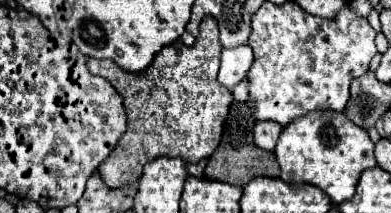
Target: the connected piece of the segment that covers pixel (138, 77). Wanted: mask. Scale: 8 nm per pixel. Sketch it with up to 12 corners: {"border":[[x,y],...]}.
{"border":[[217,20],[139,74],[87,60],[123,96],[127,130],[99,166],[135,184],[161,156],[197,164],[221,142]]}

